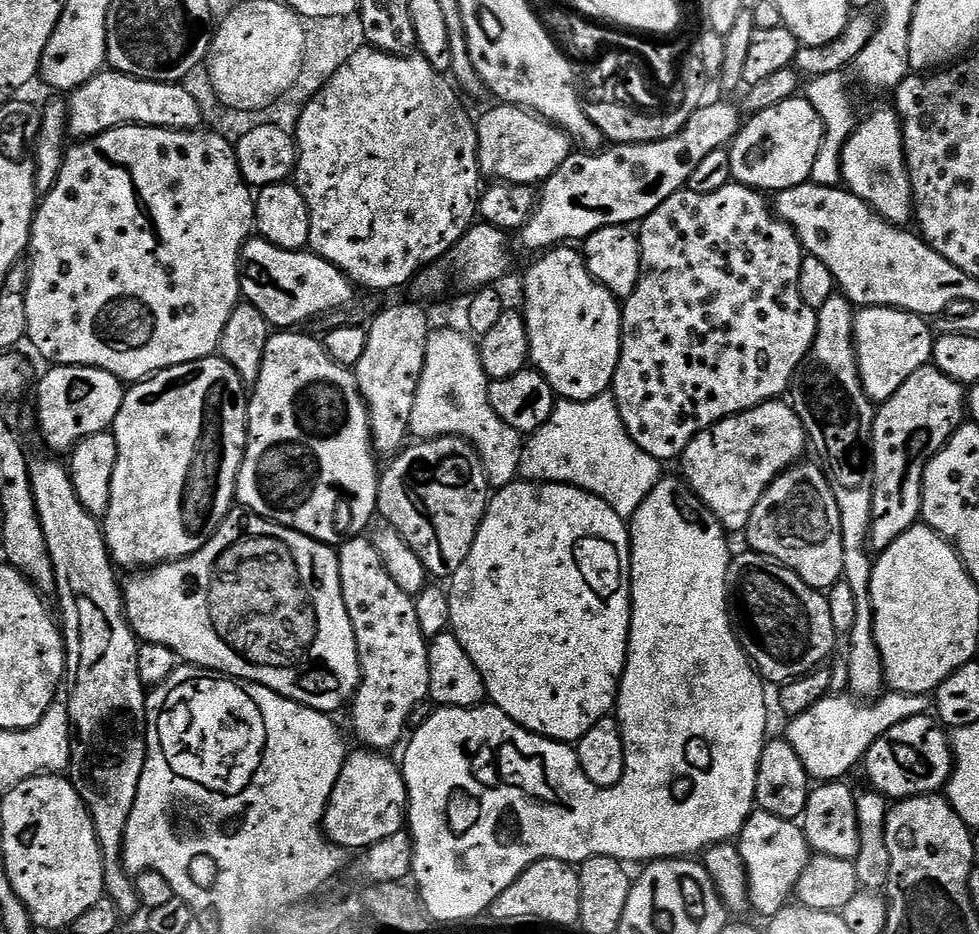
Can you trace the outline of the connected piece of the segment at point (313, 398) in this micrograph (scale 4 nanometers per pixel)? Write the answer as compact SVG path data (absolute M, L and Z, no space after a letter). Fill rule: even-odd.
M304 330L273 331L266 342L262 370L251 389L248 402L248 445L244 451L244 461L236 483L236 498L239 507L254 513L255 516L272 520L275 524L298 530L309 536L311 540L333 546L339 545L353 536L364 536L367 533L368 523L372 520L372 515L374 517L377 515L376 499L380 489L381 473L378 468L376 472L376 460L378 461L378 456L372 447L372 427L368 417L368 405L365 404L360 393L355 371L334 362L334 358L330 358L323 343L319 339L315 340L314 337L307 336Z

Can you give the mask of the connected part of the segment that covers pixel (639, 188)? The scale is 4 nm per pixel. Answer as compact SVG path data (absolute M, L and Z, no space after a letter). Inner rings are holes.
M724 100L717 104L708 102L689 115L684 129L676 136L653 144L612 144L599 152L577 151L568 156L566 162L562 162L562 166L558 166L556 173L544 181L539 189L536 209L532 211L532 217L525 222L524 227L519 229L521 242L530 251L539 253L541 250L551 250L576 242L572 240L583 242L590 234L610 226L639 225L651 212L658 210L658 206L662 206L666 198L687 189L690 174L694 174L694 169L702 163L706 154L714 154L714 150L731 145L736 139L742 127L742 112L737 105L736 108Z

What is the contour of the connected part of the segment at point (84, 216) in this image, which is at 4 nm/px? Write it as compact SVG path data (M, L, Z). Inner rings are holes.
M124 124L121 128L106 130L90 140L80 140L76 145L73 143L65 151L58 182L54 190L50 190L50 194L39 201L36 217L32 219L32 264L27 265L26 340L49 360L49 365L80 364L83 368L106 370L121 382L139 382L167 368L217 355L222 330L226 330L230 314L234 314L237 304L242 300L240 255L244 243L253 235L256 226L256 202L253 189L240 173L233 144L216 130L204 131Z

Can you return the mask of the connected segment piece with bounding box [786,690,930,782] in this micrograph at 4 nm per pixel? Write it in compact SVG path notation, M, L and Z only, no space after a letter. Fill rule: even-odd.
M885 691L874 702L865 702L851 694L824 696L817 704L787 721L786 739L797 751L809 777L816 782L840 782L852 767L859 765L864 755L898 722L925 715L930 708L928 696Z

